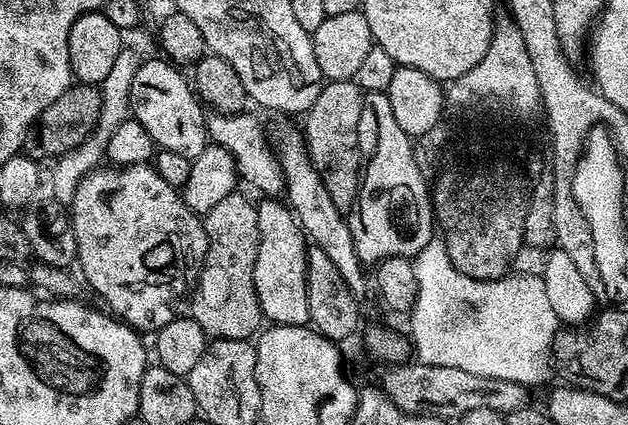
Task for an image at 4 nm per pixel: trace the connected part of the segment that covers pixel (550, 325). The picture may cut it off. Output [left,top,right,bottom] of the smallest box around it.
[409,235,561,387]

